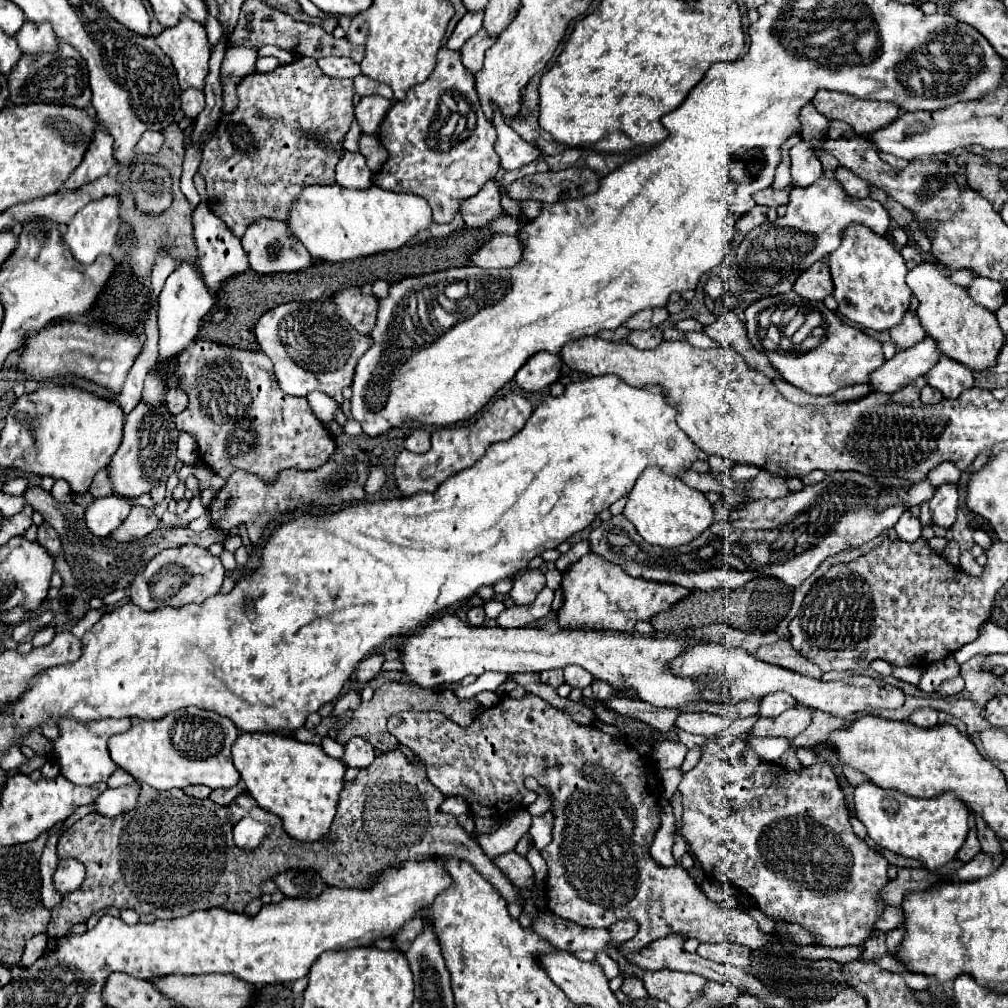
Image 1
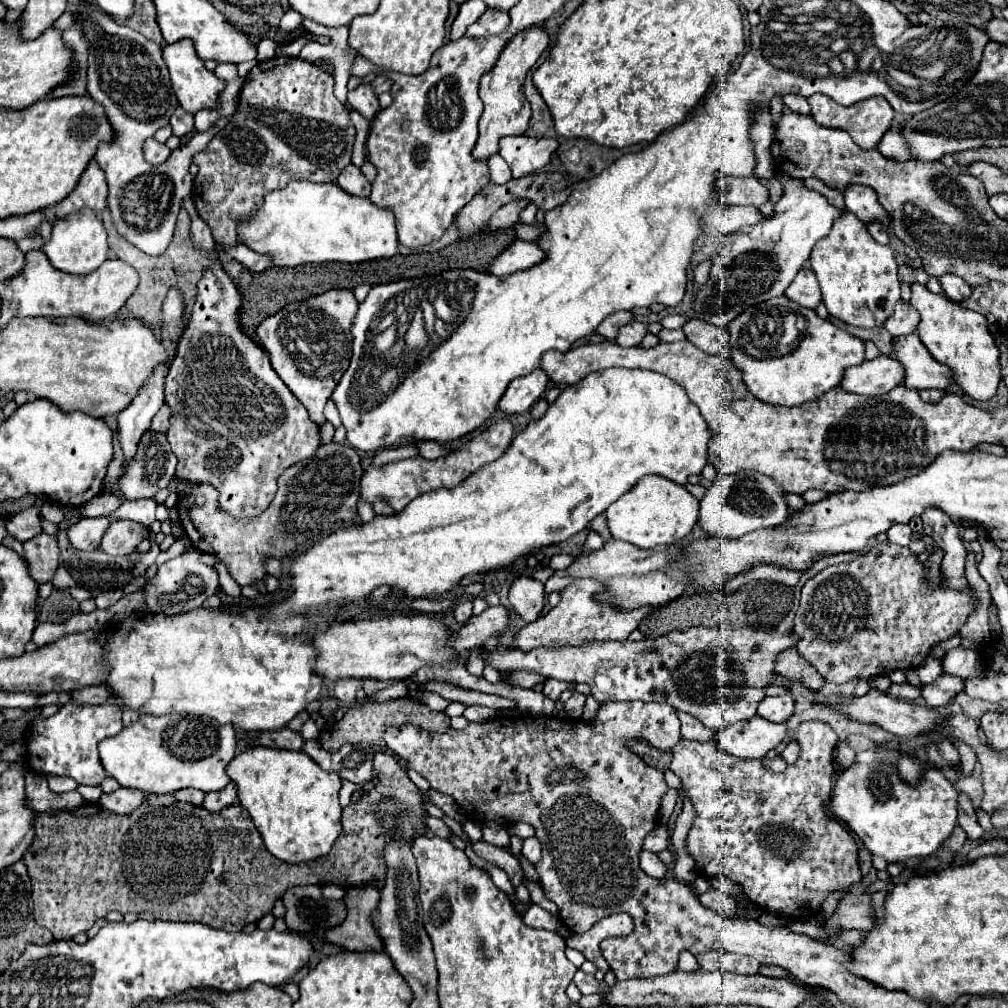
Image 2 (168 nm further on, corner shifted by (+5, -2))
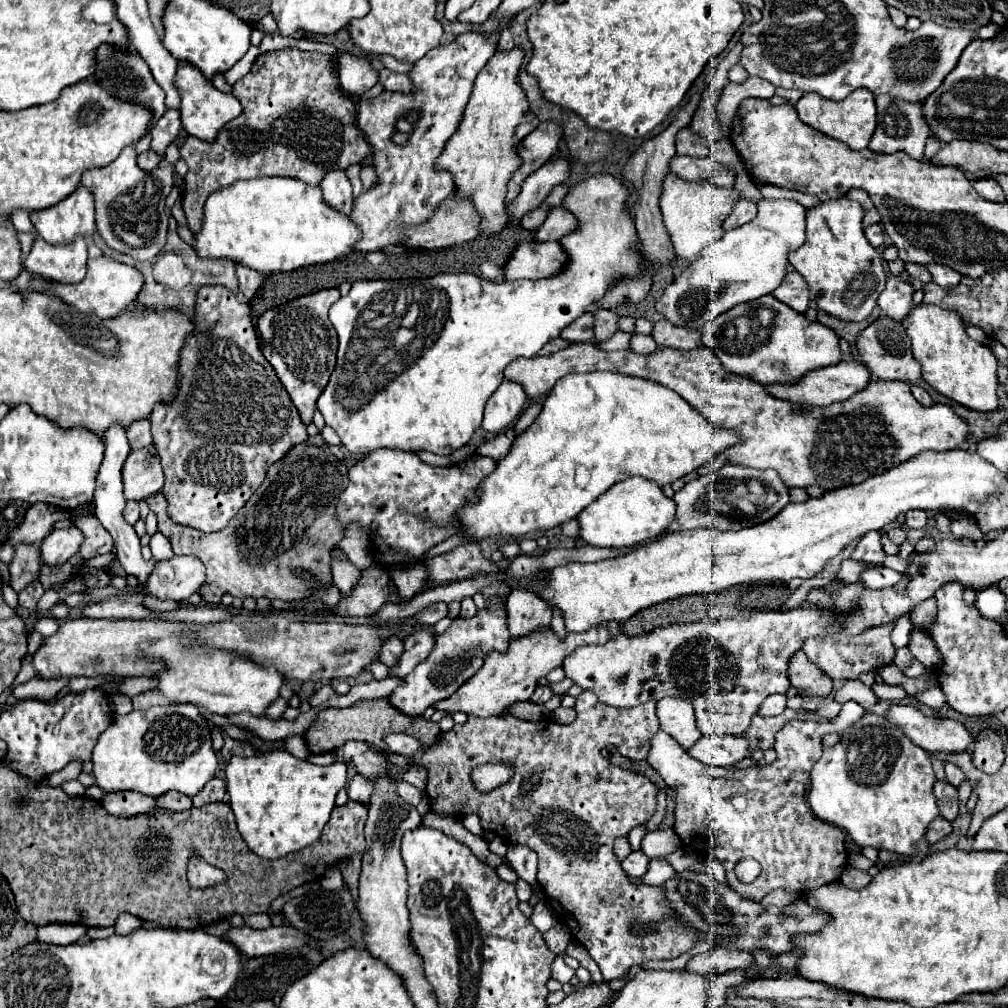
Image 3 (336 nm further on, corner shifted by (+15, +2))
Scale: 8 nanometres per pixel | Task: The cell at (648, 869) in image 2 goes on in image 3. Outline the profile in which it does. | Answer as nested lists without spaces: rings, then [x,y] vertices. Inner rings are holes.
[[[634,851],[622,861],[622,869],[628,877],[640,879],[648,871],[648,857],[644,857],[642,851]]]

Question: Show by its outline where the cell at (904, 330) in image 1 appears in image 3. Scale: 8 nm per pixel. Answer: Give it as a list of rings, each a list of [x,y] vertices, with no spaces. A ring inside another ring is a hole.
[[[888,277],[886,289],[878,297],[878,305],[884,315],[888,315],[894,321],[902,321],[910,309],[912,309],[912,295],[914,295],[912,283],[904,281],[902,277]]]

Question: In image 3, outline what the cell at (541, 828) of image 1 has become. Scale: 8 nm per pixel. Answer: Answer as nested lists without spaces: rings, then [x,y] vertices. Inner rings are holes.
[[[510,845],[508,853],[506,853],[506,859],[508,859],[510,867],[518,873],[520,879],[524,879],[530,885],[536,883],[538,857],[532,849],[528,849],[526,845]]]

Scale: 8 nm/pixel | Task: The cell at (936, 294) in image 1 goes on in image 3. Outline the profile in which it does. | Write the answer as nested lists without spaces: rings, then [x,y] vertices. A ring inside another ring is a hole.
[[[920,305],[910,311],[908,337],[912,339],[912,353],[922,365],[922,379],[942,393],[944,397],[974,409],[974,411],[994,411],[998,407],[998,375],[996,357],[986,347],[970,339],[964,331],[960,317],[938,305]]]

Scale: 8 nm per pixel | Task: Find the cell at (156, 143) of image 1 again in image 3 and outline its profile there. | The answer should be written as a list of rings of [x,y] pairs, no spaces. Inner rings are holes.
[[[150,149],[150,151],[146,151],[146,153],[140,153],[138,159],[136,159],[136,163],[140,165],[140,169],[152,171],[152,169],[156,169],[156,167],[160,165],[160,157]]]

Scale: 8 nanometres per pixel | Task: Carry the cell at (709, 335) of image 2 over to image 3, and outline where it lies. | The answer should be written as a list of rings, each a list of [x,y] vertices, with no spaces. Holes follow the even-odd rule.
[[[668,321],[654,323],[650,335],[658,343],[658,347],[672,347],[672,349],[680,349],[680,351],[692,351],[692,349],[702,345],[702,333],[700,331],[674,327]]]

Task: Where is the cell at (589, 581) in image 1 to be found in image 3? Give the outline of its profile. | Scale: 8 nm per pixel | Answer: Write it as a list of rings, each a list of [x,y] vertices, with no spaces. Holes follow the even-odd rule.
[[[592,627],[584,633],[568,633],[566,639],[560,641],[552,629],[542,629],[542,631],[536,631],[528,637],[512,639],[512,643],[508,647],[508,653],[504,653],[504,655],[490,653],[484,661],[484,667],[472,679],[468,679],[468,683],[462,685],[452,697],[436,703],[434,709],[440,709],[448,715],[452,715],[456,711],[462,711],[462,713],[474,715],[474,717],[494,717],[494,715],[500,717],[514,703],[528,701],[530,693],[538,685],[538,679],[546,677],[552,669],[562,667],[564,657],[570,655],[576,647],[580,647],[580,645],[598,645],[598,643],[610,641],[610,635],[600,635],[600,633],[602,633],[600,627]]]

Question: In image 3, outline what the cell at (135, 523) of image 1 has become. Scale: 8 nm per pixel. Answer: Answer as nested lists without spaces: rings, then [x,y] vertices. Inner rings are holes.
[[[94,515],[76,517],[74,527],[78,527],[84,535],[84,541],[78,549],[78,553],[84,559],[90,559],[90,557],[102,555],[102,553],[110,553],[110,549],[114,547],[114,541],[112,541],[110,533],[100,525],[100,521]]]

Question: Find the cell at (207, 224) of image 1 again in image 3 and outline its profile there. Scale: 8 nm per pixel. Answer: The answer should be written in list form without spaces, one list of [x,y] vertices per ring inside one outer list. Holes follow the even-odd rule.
[[[210,285],[198,291],[194,319],[196,329],[180,351],[180,391],[172,403],[156,405],[150,425],[166,475],[162,493],[168,499],[168,517],[178,525],[210,533],[222,529],[262,485],[268,467],[308,435],[272,365],[262,357],[250,305],[240,303],[232,291]]]

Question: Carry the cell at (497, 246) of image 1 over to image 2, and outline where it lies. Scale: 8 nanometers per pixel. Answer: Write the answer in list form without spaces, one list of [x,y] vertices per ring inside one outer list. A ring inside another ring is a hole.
[[[516,239],[510,247],[506,247],[490,263],[490,273],[498,275],[498,277],[506,277],[520,269],[528,269],[528,267],[536,265],[538,261],[542,261],[542,257],[544,257],[544,253],[540,251],[540,247],[534,241]]]

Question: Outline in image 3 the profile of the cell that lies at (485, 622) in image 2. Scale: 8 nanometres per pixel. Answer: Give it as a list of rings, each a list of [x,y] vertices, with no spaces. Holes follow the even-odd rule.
[[[416,631],[404,641],[404,651],[398,657],[398,663],[390,667],[388,677],[398,677],[404,679],[420,661],[424,661],[434,647],[434,635],[428,631]]]

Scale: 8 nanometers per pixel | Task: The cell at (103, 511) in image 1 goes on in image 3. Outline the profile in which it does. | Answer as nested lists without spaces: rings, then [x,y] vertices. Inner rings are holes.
[[[76,527],[68,529],[54,529],[42,543],[40,543],[40,559],[48,567],[62,567],[82,545],[84,537]]]

